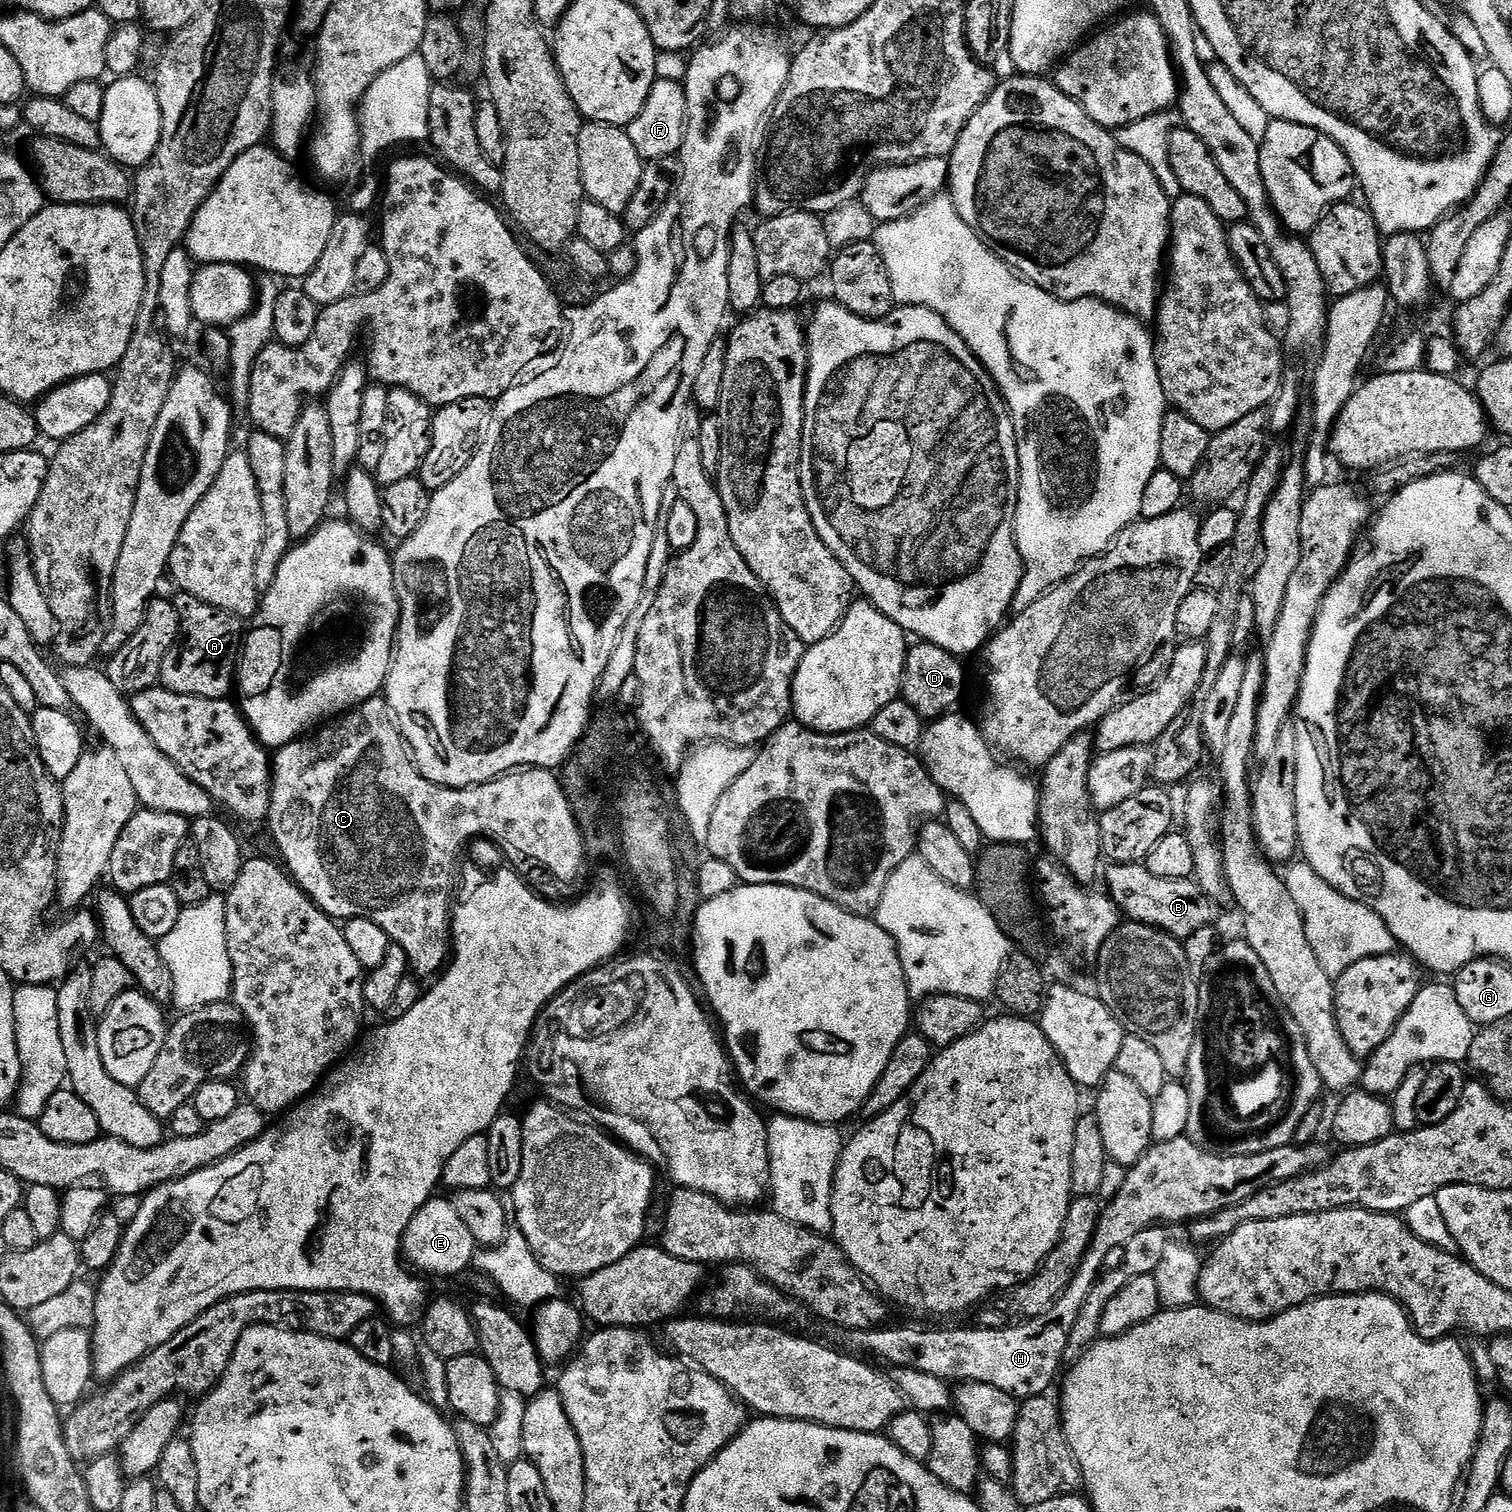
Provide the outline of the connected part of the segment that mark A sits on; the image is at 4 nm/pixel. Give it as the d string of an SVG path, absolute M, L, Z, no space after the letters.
M177 591L174 603L180 615L180 633L162 662L160 684L170 692L222 700L234 688L242 655L241 621L226 610L218 610L190 594Z

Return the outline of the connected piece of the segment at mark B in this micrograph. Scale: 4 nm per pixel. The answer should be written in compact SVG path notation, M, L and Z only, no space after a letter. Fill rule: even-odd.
M1143 863L1112 864L1109 869L1107 895L1112 897L1129 921L1160 928L1181 942L1188 940L1190 934L1211 928L1217 923L1217 901L1206 895L1195 879L1158 878L1155 874L1150 874Z

